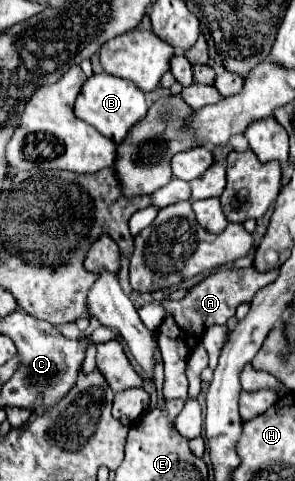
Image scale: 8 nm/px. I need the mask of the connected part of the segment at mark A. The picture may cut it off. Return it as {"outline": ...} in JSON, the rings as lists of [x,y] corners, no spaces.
{"outline":[[[252,266],[248,268],[222,268],[216,274],[206,276],[200,284],[192,286],[192,290],[186,294],[186,298],[174,302],[174,300],[162,300],[162,306],[166,310],[164,322],[158,326],[158,344],[162,350],[162,360],[164,360],[164,372],[166,372],[166,382],[162,388],[162,396],[166,400],[172,398],[184,398],[188,392],[188,380],[184,374],[186,368],[186,358],[190,354],[190,348],[198,344],[202,334],[206,332],[206,326],[214,324],[226,324],[228,318],[236,314],[236,308],[244,302],[252,302],[254,292],[260,288],[272,284],[278,278],[278,272],[254,272]]]}

